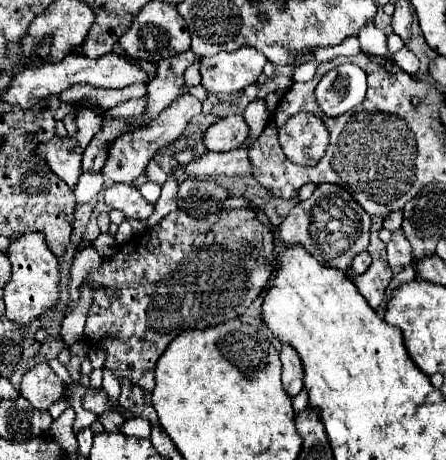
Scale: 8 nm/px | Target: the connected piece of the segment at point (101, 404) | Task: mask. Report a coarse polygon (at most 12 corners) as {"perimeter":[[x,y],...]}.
{"perimeter":[[89,388],[85,410],[103,414],[119,412],[125,420],[133,418],[119,402],[111,402],[107,392]]}

